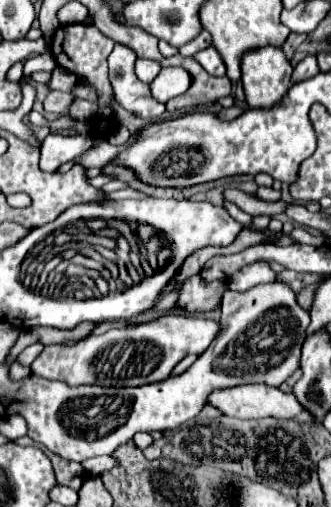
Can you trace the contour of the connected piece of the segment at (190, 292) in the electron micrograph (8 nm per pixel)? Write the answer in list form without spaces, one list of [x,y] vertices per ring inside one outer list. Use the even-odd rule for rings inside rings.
[[[192,275],[178,289],[178,307],[188,313],[208,313],[220,309],[226,289],[226,279],[206,281],[202,275]]]

